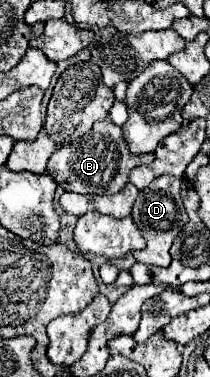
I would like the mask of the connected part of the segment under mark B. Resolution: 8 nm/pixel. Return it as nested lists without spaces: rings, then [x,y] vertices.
[[[109,119],[95,123],[83,137],[77,141],[59,147],[47,163],[47,175],[51,175],[63,191],[79,193],[79,195],[113,195],[123,189],[129,181],[131,169],[139,165],[151,165],[153,155],[133,155],[127,147],[123,129],[113,125]]]

